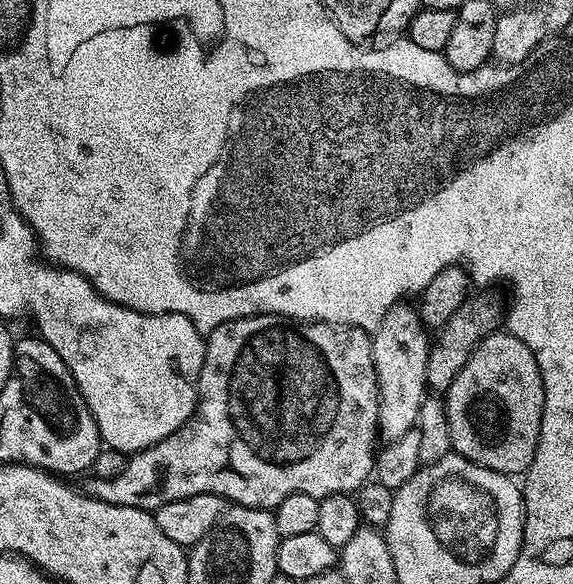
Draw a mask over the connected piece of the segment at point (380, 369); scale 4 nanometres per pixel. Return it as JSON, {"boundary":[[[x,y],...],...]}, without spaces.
{"boundary":[[[403,301],[390,307],[370,341],[378,382],[378,434],[386,441],[415,430],[420,405],[428,395],[426,370],[432,339],[417,310],[408,304]]]}

